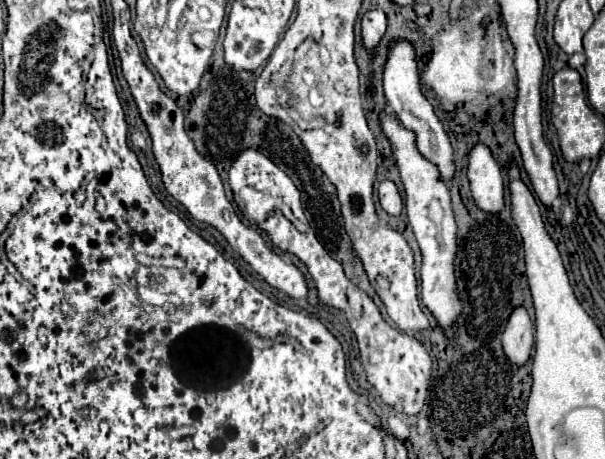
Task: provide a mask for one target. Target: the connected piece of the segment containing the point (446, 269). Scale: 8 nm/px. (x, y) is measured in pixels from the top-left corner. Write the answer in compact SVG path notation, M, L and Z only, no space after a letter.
M382 110L380 112L380 124L390 140L390 146L394 150L394 158L400 170L400 178L406 190L406 212L410 226L414 230L414 236L422 250L422 288L420 296L422 302L428 306L428 310L436 316L438 324L446 330L448 336L452 336L452 324L456 316L460 316L460 300L456 296L456 280L452 272L452 260L456 254L456 222L450 208L450 190L440 178L440 170L436 164L432 164L424 154L420 154L416 146L416 134L408 130L396 114Z

